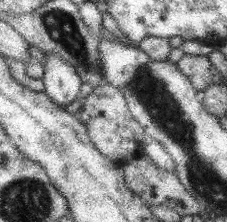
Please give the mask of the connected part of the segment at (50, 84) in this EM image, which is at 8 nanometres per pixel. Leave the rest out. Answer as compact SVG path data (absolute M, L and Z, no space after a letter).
M43 53L43 57L44 73L41 80L44 85L44 95L47 95L53 104L61 108L74 102L76 97L80 96L78 89L81 84L74 67L66 63L66 59L62 61L58 53L56 55Z

